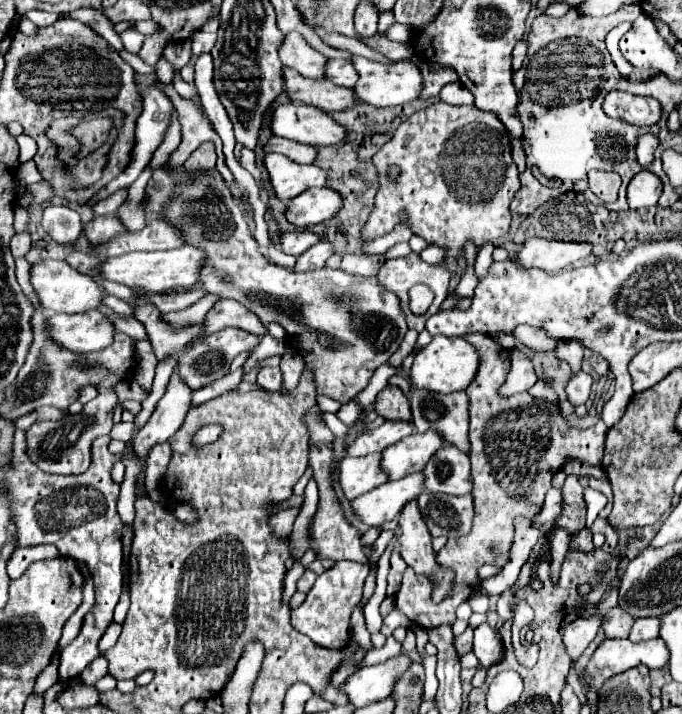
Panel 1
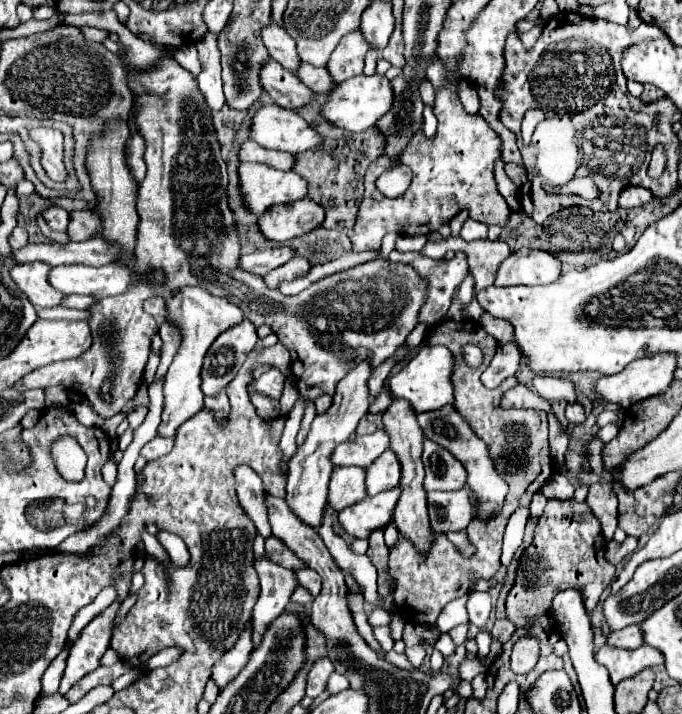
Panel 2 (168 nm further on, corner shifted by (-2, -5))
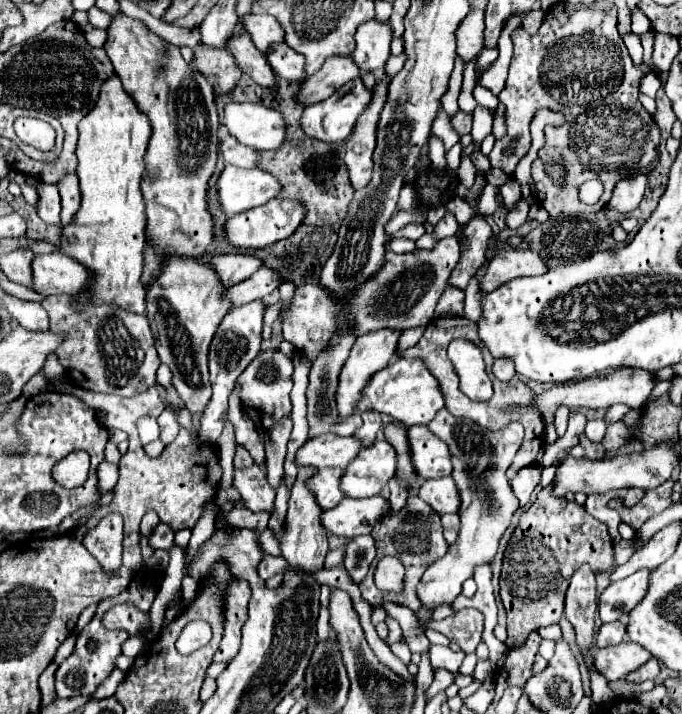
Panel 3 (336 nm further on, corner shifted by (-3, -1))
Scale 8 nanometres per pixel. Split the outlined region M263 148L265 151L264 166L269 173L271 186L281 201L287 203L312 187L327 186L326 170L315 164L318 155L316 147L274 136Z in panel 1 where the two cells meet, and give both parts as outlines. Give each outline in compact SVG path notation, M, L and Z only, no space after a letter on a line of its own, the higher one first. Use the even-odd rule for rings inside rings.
M276 136L272 137L263 148L265 153L280 153L301 164L315 164L318 155L317 148L312 145L305 145L305 143Z
M265 153L263 160L273 190L285 203L312 187L327 186L328 174L316 164L296 163L280 153Z

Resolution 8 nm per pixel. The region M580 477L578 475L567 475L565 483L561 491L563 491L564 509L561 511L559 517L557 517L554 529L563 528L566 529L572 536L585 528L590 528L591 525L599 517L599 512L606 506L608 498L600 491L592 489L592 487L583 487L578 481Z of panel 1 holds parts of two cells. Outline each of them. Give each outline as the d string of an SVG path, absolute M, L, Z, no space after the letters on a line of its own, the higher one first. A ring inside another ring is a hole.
M567 475L563 491L564 509L557 517L554 529L566 529L572 536L586 528L586 503L584 487L578 482L578 475Z
M592 487L584 488L584 501L586 503L586 528L591 529L591 525L599 517L599 512L606 506L608 498L600 491L592 489Z

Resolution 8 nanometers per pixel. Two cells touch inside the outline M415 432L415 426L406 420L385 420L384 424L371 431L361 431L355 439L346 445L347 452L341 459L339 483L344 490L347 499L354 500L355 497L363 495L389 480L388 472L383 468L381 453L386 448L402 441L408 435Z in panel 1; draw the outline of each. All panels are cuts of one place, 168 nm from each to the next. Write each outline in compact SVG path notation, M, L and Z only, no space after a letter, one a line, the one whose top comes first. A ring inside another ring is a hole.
M385 420L384 424L371 431L361 431L346 445L346 454L362 457L371 453L382 453L386 448L402 441L415 432L415 426L406 420Z
M381 453L362 457L345 454L339 464L339 483L347 499L354 500L355 497L388 482L388 472L383 468L381 461Z

